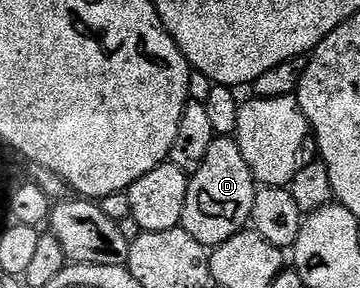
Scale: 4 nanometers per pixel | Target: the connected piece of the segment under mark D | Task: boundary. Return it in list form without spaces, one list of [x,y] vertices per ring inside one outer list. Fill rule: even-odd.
[[[213,137],[206,160],[189,177],[180,226],[205,248],[221,246],[249,225],[257,189],[256,177],[242,160],[235,137]]]

